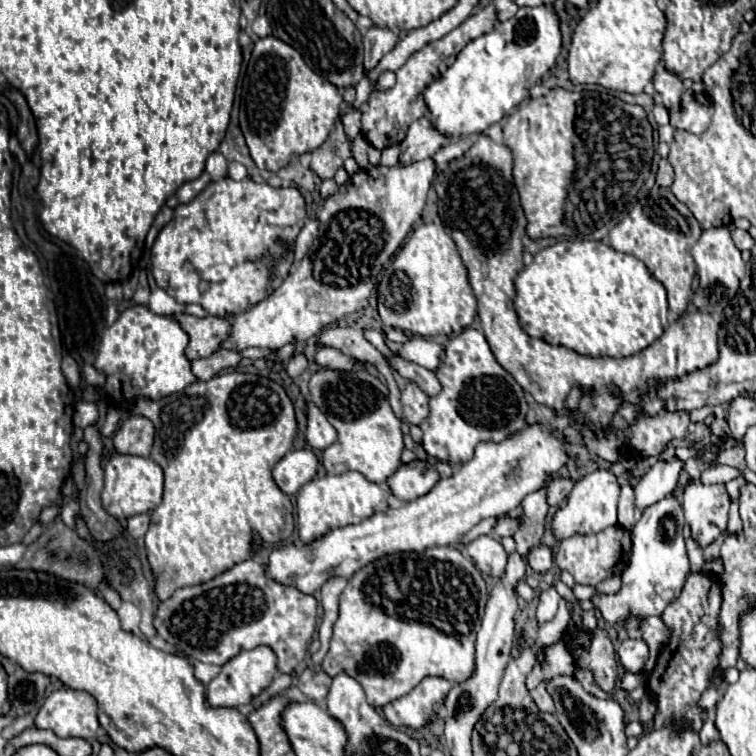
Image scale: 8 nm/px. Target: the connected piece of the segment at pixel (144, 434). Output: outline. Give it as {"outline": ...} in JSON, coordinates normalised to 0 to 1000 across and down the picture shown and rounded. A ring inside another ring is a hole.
{"outline":[[[176,549],[163,557],[163,562],[152,570],[149,586],[155,599],[171,599],[171,602],[187,602],[197,604],[202,591],[205,567],[202,560],[194,552]]]}

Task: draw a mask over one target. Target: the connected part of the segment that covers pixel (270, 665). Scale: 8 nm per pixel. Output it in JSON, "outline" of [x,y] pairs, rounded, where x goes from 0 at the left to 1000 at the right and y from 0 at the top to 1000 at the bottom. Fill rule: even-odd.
{"outline":[[[332,858],[332,861],[319,861],[313,869],[303,872],[295,882],[292,890],[274,906],[274,930],[279,935],[316,935],[340,922],[361,898],[366,882],[364,882],[364,864],[358,858]]]}

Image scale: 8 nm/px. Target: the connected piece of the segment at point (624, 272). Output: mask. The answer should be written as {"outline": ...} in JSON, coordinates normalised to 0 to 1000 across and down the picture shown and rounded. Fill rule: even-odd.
{"outline":[[[745,316],[716,329],[705,337],[705,348],[687,358],[681,369],[681,385],[681,411],[694,440],[724,454],[739,454],[774,472],[840,470],[872,448],[884,427],[885,406],[877,377],[864,369],[858,356],[843,340],[819,335],[795,319]]]}

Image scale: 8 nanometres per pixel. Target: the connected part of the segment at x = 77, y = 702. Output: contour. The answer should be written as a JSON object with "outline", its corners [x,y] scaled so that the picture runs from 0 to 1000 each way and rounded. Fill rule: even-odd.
{"outline":[[[91,909],[70,914],[46,948],[49,964],[67,964],[75,975],[107,975],[123,978],[131,964],[128,930],[112,914],[97,914]]]}

